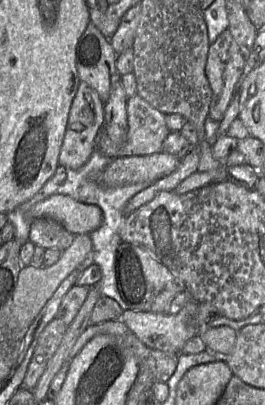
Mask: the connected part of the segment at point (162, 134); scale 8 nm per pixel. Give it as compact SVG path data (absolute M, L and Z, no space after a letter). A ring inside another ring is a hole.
M136 94L127 98L127 119L128 132L124 144L115 144L102 129L97 137L96 149L111 160L151 155L162 150L162 143L170 133L165 114Z

